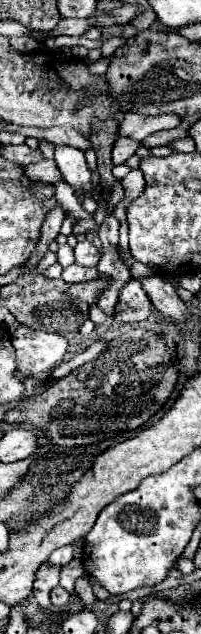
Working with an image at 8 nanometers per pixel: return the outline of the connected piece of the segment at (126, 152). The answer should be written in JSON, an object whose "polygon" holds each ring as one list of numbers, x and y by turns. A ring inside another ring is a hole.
{"polygon":[[117,138,117,144,113,146,113,164,125,164,139,148,141,144,131,138]]}

